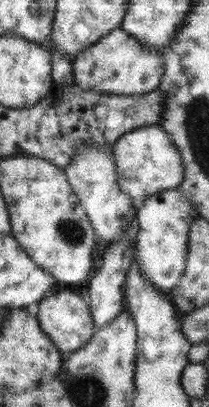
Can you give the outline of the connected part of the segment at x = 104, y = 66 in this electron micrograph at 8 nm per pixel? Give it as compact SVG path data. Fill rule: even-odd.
M120 27L102 36L88 48L83 48L73 60L74 84L82 90L92 90L104 94L141 95L159 87L164 76L162 53L140 44L131 34Z

